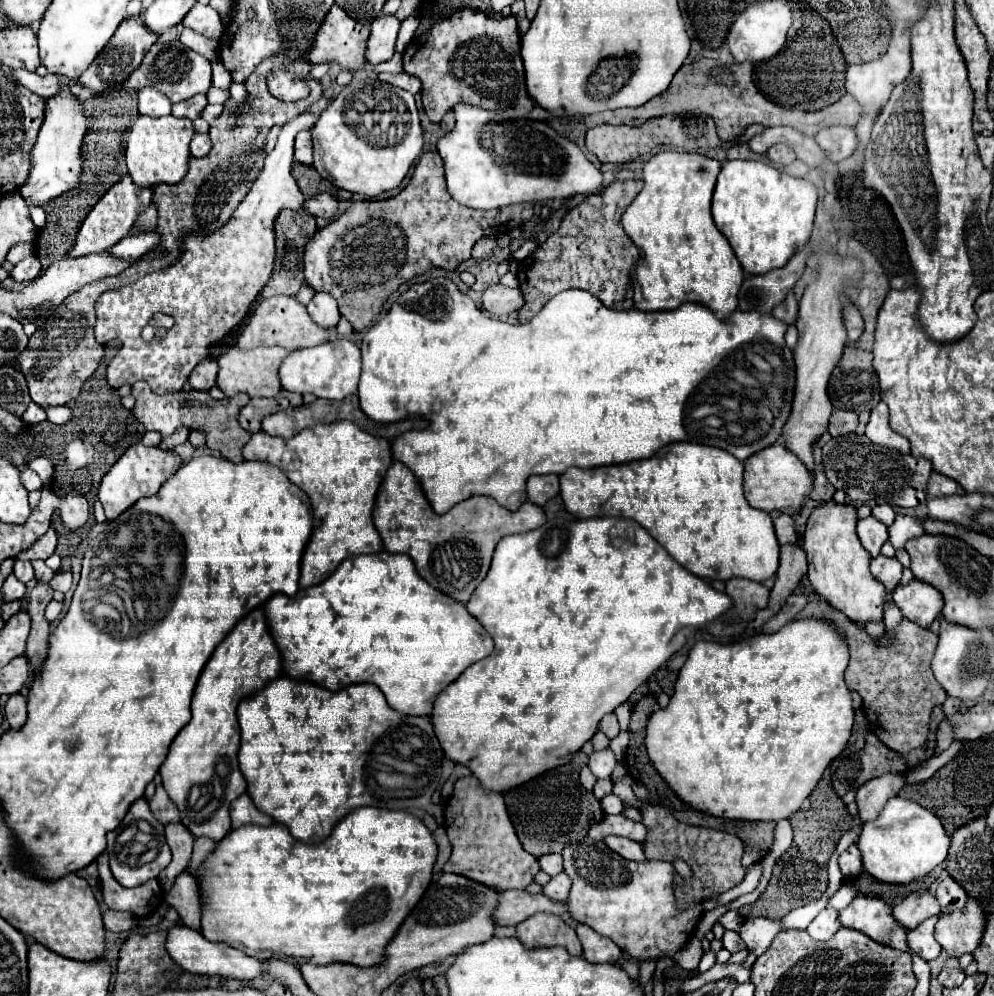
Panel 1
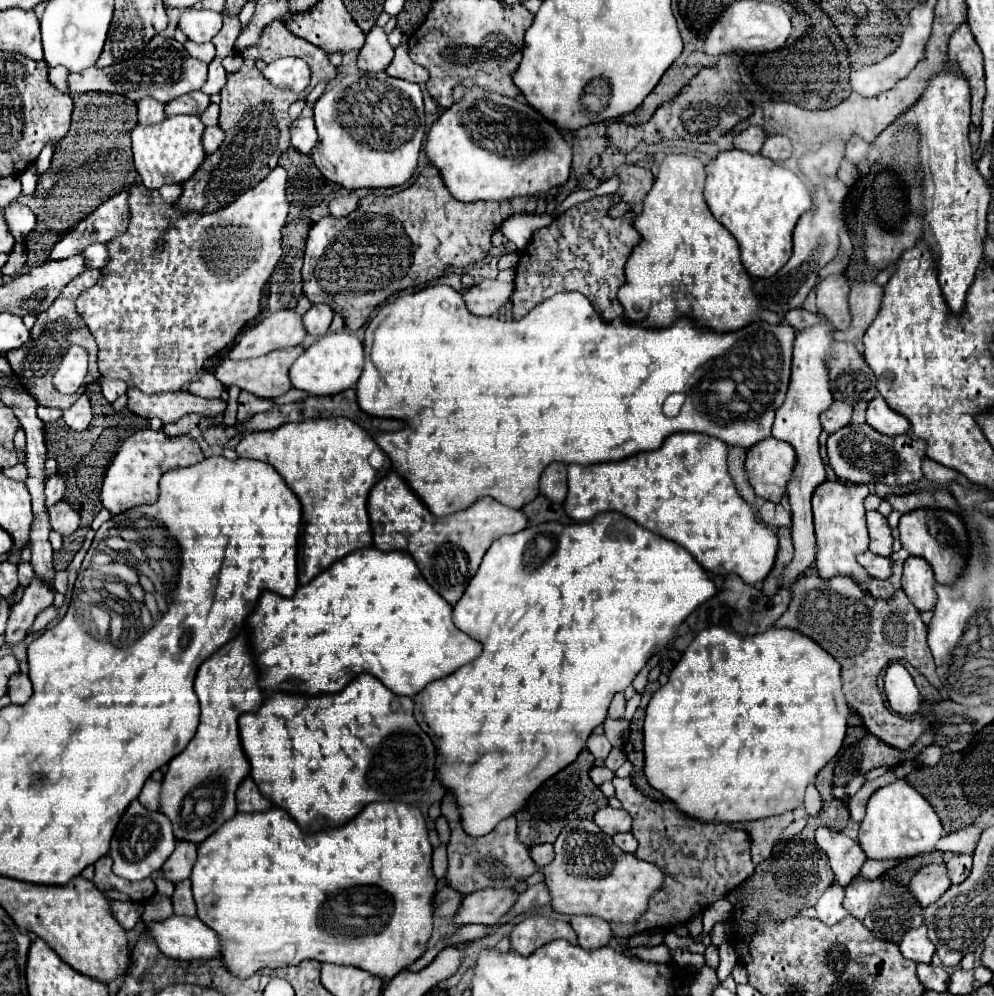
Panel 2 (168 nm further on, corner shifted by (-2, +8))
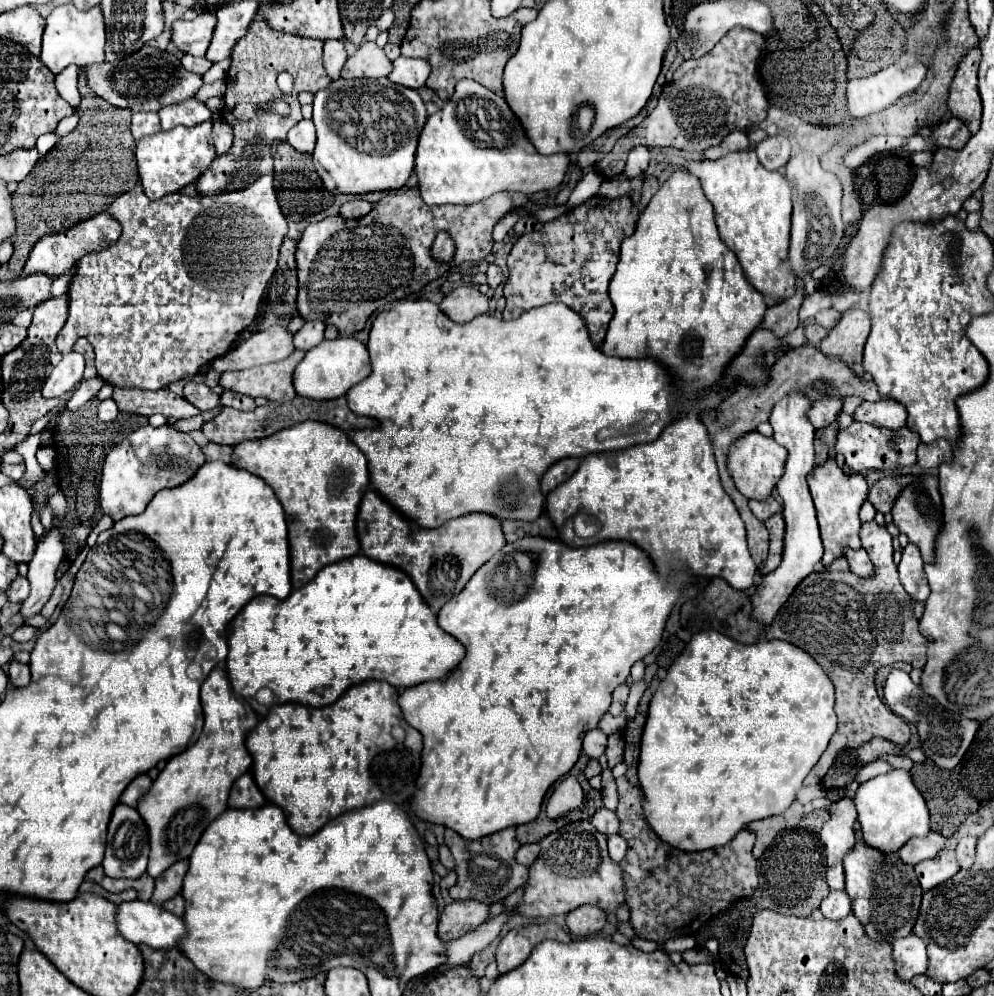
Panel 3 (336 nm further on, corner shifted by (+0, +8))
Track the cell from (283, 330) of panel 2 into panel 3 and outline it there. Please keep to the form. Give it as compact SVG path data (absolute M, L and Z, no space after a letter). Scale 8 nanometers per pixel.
M271 326L267 330L251 334L237 348L229 350L225 356L215 358L213 370L245 370L259 364L269 364L287 358L295 350L293 334L285 326Z

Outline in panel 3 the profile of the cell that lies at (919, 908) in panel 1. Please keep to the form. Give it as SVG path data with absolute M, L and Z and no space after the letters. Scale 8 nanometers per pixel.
M951 850L939 852L935 858L915 864L915 874L919 878L923 892L947 882L955 872L959 872L959 864L955 860L955 852Z

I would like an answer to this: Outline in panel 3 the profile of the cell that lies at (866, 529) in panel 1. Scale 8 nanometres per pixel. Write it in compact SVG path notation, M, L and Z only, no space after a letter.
M875 520L863 522L861 542L863 542L863 548L867 552L871 552L871 562L875 564L875 570L877 570L875 576L859 578L855 574L819 574L819 572L813 572L793 590L789 600L781 606L779 614L775 616L773 624L765 630L769 640L781 638L781 640L787 640L787 642L803 648L805 652L809 652L823 666L823 670L829 674L831 682L835 684L835 698L837 698L835 700L835 712L839 716L839 728L837 728L835 736L831 738L827 750L823 752L823 756L815 764L815 768L805 778L805 786L821 784L823 776L827 774L827 770L831 768L831 764L835 760L837 750L841 750L845 746L859 748L877 736L887 738L891 742L895 742L897 746L907 746L909 738L911 738L907 722L903 722L897 714L893 714L879 700L873 678L881 666L895 664L895 662L909 662L913 668L923 668L927 662L927 642L921 636L919 622L913 616L913 602L911 602L909 594L905 592L903 584L899 582L897 566L893 562L891 534L887 532L885 526L879 526Z

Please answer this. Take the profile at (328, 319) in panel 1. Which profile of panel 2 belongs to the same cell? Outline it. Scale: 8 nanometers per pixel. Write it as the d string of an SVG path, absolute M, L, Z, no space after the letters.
M311 306L311 310L303 316L303 326L307 334L323 336L329 332L331 320L333 320L333 310L329 310L329 306Z

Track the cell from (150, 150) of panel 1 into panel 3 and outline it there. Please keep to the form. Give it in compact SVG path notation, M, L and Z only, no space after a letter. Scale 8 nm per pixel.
M211 120L201 122L199 126L175 126L175 130L161 130L159 134L151 134L141 138L135 148L139 178L145 194L151 200L157 200L169 192L179 192L183 186L195 182L213 162L215 148L211 140Z

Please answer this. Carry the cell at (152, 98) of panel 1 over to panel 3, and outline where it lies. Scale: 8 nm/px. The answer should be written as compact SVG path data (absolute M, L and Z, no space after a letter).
M133 112L133 120L131 120L131 132L133 138L139 140L143 136L155 134L161 130L159 124L159 114L157 112Z

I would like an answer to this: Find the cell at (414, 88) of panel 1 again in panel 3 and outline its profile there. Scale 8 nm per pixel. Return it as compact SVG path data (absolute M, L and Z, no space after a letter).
M399 56L393 62L393 72L389 74L389 80L397 82L401 86L407 86L407 88L421 88L425 84L429 72L431 72L429 62L425 62L421 58Z

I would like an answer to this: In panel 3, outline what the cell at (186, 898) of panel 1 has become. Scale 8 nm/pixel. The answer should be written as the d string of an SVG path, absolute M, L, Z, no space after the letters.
M177 894L175 898L167 900L167 902L163 904L163 908L169 910L169 912L173 912L175 916L183 916L183 914L185 914L185 900L183 900L181 894Z

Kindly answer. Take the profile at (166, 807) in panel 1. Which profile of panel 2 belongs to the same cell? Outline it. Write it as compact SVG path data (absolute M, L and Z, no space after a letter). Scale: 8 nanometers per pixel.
M147 780L141 794L137 796L137 800L147 808L147 810L159 810L159 792L161 792L161 784L155 780Z

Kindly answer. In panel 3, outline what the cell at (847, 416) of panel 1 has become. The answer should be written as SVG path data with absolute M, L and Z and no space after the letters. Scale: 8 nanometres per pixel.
M823 398L813 402L811 410L809 410L809 420L815 428L827 428L829 424L833 424L839 416L843 408L843 400L841 398Z

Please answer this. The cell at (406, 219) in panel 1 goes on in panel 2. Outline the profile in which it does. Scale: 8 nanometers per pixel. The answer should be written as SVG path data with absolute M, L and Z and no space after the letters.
M427 164L419 178L407 188L393 196L365 196L357 210L345 218L325 216L315 222L309 230L305 262L303 262L303 294L311 304L327 304L331 310L343 316L345 326L355 332L359 330L371 312L383 304L389 296L427 280L437 280L447 266L467 266L481 262L491 250L491 234L513 214L535 212L535 198L511 198L505 202L473 202L463 204L447 192L437 174L437 168Z

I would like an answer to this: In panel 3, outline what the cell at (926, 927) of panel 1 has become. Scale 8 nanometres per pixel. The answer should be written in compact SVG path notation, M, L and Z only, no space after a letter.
M909 934L907 938L891 940L891 944L893 944L895 970L899 978L911 980L917 974L925 974L929 958L927 958L927 946L919 936Z

